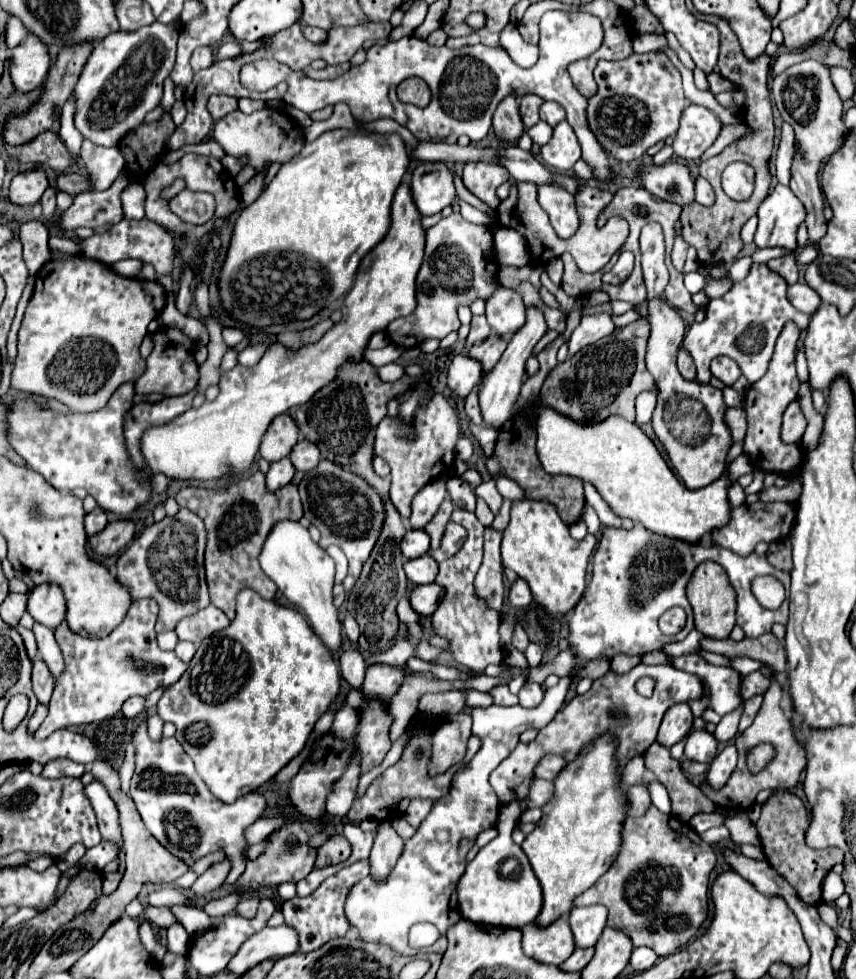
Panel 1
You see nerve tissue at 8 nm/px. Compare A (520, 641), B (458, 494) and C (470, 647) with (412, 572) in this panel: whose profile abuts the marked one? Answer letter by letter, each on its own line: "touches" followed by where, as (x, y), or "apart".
A: apart
B: apart
C: touches (437, 572)

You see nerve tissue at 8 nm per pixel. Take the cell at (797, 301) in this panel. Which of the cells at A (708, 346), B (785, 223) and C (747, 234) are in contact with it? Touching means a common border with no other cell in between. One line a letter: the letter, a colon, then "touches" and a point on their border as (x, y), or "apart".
A: touches (792, 305)
B: apart
C: apart

